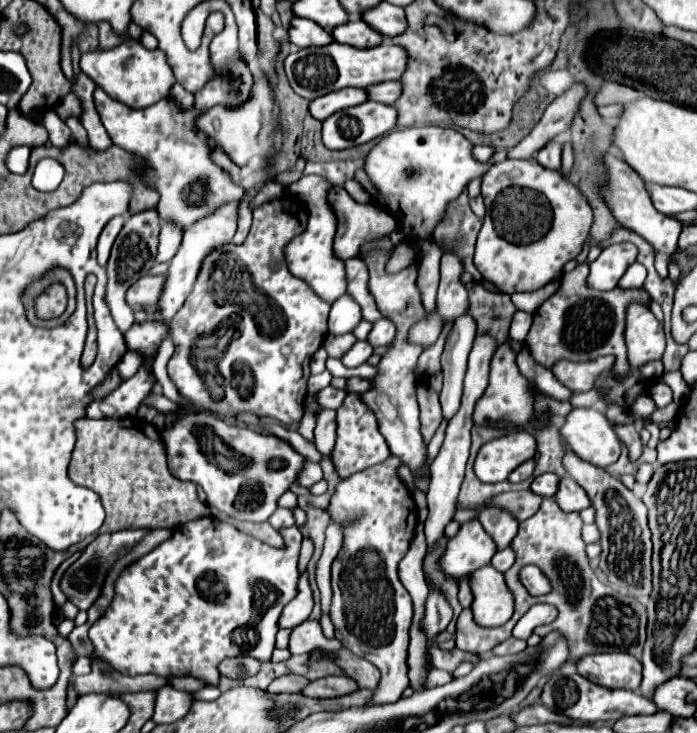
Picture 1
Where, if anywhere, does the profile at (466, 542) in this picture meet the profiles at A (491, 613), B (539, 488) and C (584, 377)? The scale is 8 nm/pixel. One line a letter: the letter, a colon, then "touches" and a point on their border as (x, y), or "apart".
A: touches (479, 567)
B: apart
C: apart

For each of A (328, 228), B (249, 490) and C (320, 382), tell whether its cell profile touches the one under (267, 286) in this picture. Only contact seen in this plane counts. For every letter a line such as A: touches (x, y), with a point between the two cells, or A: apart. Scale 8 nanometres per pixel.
A: touches (291, 241)
B: touches (209, 413)
C: touches (306, 385)

